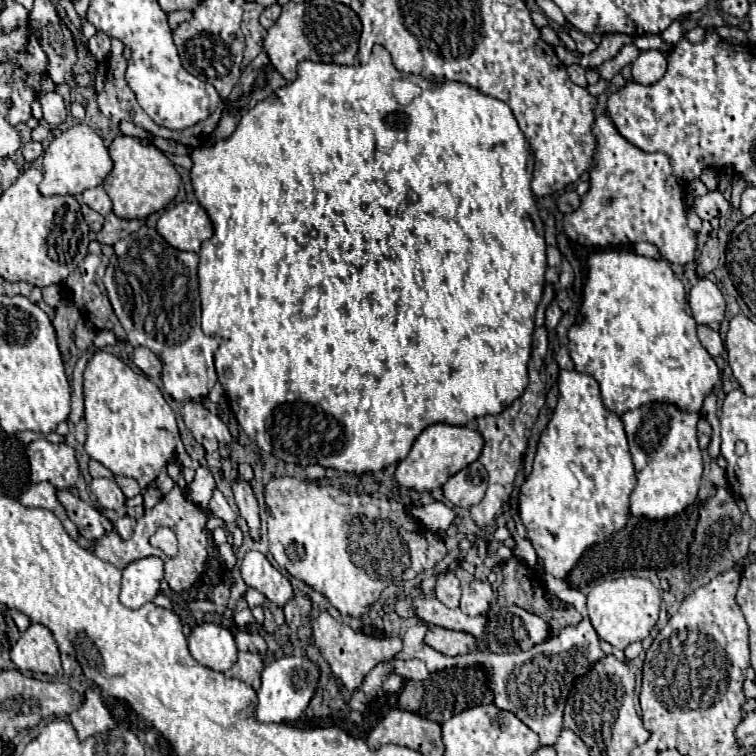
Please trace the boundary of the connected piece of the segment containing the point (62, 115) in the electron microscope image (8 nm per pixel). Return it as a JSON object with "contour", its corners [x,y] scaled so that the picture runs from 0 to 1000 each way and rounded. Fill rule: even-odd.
{"contour":[[[63,122],[58,127],[53,127],[56,135],[56,148],[58,148],[58,159],[66,167],[77,167],[87,159],[87,143],[82,135],[82,127],[74,122]]]}

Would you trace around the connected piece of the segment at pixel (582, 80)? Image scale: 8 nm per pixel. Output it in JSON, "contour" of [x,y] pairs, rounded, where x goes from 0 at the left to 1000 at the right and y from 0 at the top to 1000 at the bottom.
{"contour":[[[754,85],[751,87],[751,101],[754,101],[754,106],[759,108],[759,111],[765,111],[765,114],[770,114],[770,116],[775,116],[775,93],[767,87],[767,85]]]}

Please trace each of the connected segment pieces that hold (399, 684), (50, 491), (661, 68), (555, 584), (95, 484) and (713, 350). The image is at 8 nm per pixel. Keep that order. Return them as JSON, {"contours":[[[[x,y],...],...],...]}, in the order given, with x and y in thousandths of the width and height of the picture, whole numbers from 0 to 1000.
{"contours":[[[[519,893],[507,905],[507,913],[513,918],[526,917],[534,906],[534,897],[529,893]]],[[[53,638],[53,640],[40,643],[24,661],[26,661],[32,669],[40,669],[40,672],[61,672],[61,675],[71,677],[71,680],[82,688],[87,704],[90,704],[98,714],[103,712],[103,701],[101,701],[98,690],[90,685],[85,669],[77,664],[77,659],[74,659],[74,646],[71,646],[66,638]]],[[[870,66],[849,69],[836,85],[836,103],[847,111],[865,111],[881,95],[881,74]]],[[[722,762],[722,778],[728,783],[741,783],[741,794],[749,794],[754,799],[762,799],[762,807],[770,812],[770,823],[765,828],[749,828],[741,833],[738,841],[725,844],[722,849],[683,865],[648,865],[648,862],[622,862],[619,870],[593,870],[582,862],[563,854],[561,839],[563,828],[550,825],[537,833],[532,844],[532,860],[521,868],[526,873],[545,873],[553,870],[563,878],[566,889],[579,889],[587,884],[638,884],[646,894],[646,905],[653,921],[653,931],[664,939],[677,942],[685,947],[701,966],[706,966],[714,974],[717,987],[733,987],[738,971],[743,968],[743,944],[749,934],[749,923],[757,907],[757,899],[765,894],[772,894],[788,876],[799,873],[802,865],[794,857],[794,844],[788,833],[783,831],[778,812],[775,812],[775,788],[767,780],[757,780],[749,770],[735,767],[733,762]]],[[[127,632],[122,635],[119,640],[119,648],[122,653],[127,656],[127,664],[135,669],[135,672],[148,672],[148,675],[156,675],[164,669],[164,653],[161,648],[156,646],[156,640],[151,635],[143,635],[143,632]]],[[[923,429],[923,431],[921,431],[921,439],[923,439],[923,450],[926,450],[929,458],[939,466],[942,474],[955,471],[958,455],[955,455],[955,447],[952,447],[952,442],[950,442],[947,437],[942,437],[942,434],[931,431],[931,429]]]]}

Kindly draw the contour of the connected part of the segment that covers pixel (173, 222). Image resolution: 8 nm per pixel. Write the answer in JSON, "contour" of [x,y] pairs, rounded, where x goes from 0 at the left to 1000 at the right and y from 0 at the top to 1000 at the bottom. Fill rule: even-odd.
{"contour":[[[238,267],[222,275],[206,296],[214,315],[235,331],[265,333],[265,323],[283,310],[272,278],[262,267]]]}

